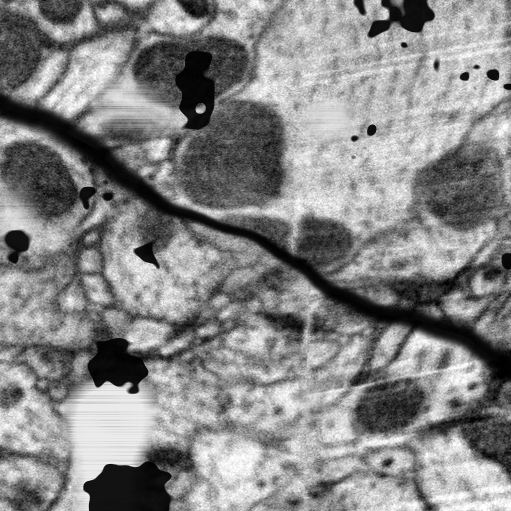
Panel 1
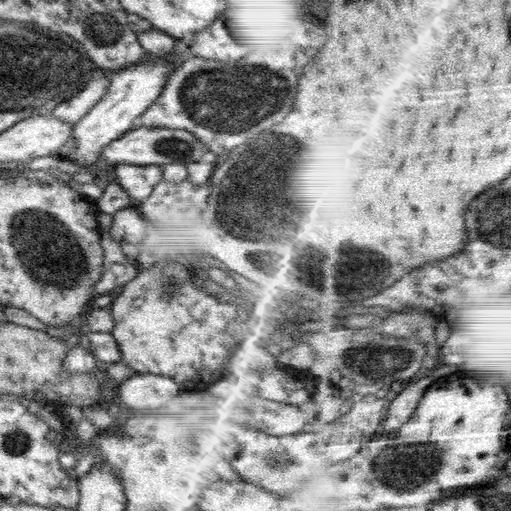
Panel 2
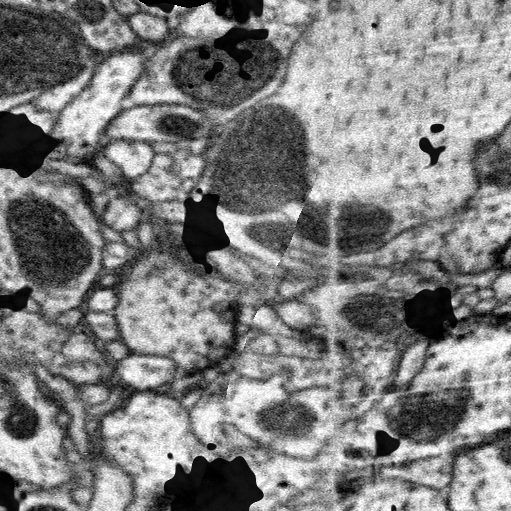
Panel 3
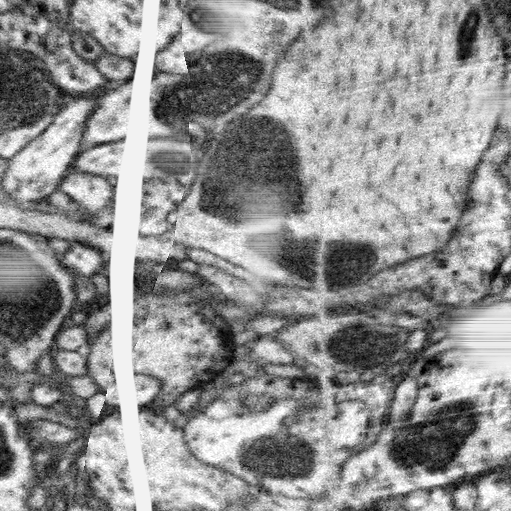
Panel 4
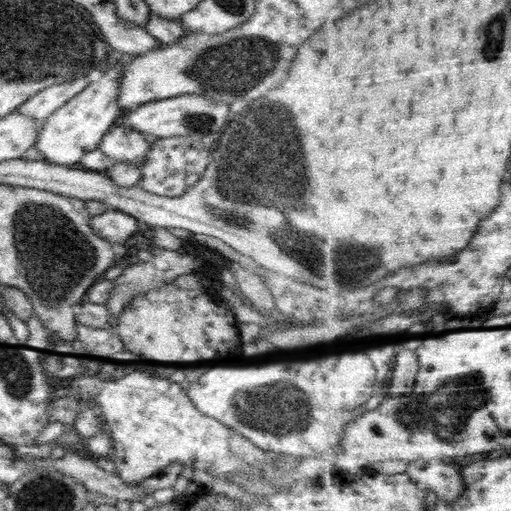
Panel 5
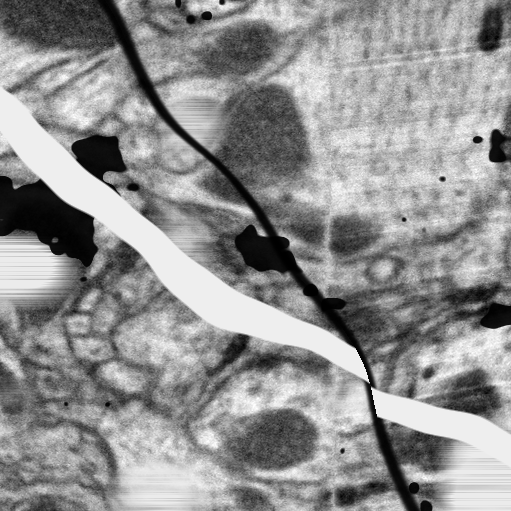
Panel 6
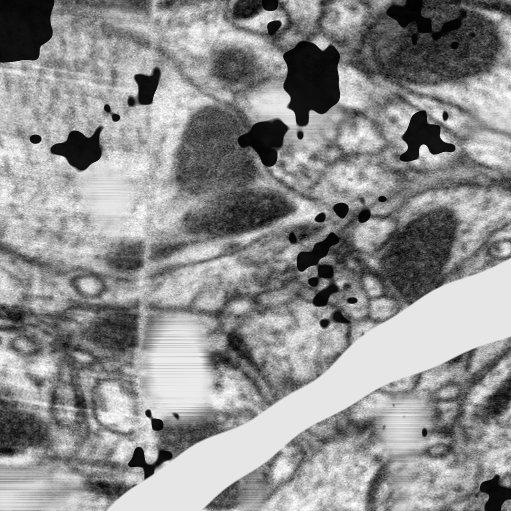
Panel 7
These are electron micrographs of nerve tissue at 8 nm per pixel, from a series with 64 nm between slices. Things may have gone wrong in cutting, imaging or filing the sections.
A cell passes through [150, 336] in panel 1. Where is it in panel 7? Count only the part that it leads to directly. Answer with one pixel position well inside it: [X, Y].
[367, 409]

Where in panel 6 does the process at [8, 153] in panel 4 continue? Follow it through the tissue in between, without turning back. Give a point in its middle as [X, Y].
[52, 79]

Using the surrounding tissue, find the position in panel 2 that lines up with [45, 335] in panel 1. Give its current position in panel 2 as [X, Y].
[54, 390]

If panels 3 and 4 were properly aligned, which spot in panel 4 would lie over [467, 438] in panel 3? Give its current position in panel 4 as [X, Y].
[460, 467]

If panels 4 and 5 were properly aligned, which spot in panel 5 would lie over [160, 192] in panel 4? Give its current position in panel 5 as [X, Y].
[179, 155]

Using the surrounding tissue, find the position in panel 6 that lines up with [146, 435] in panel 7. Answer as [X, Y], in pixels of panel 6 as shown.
[324, 437]

